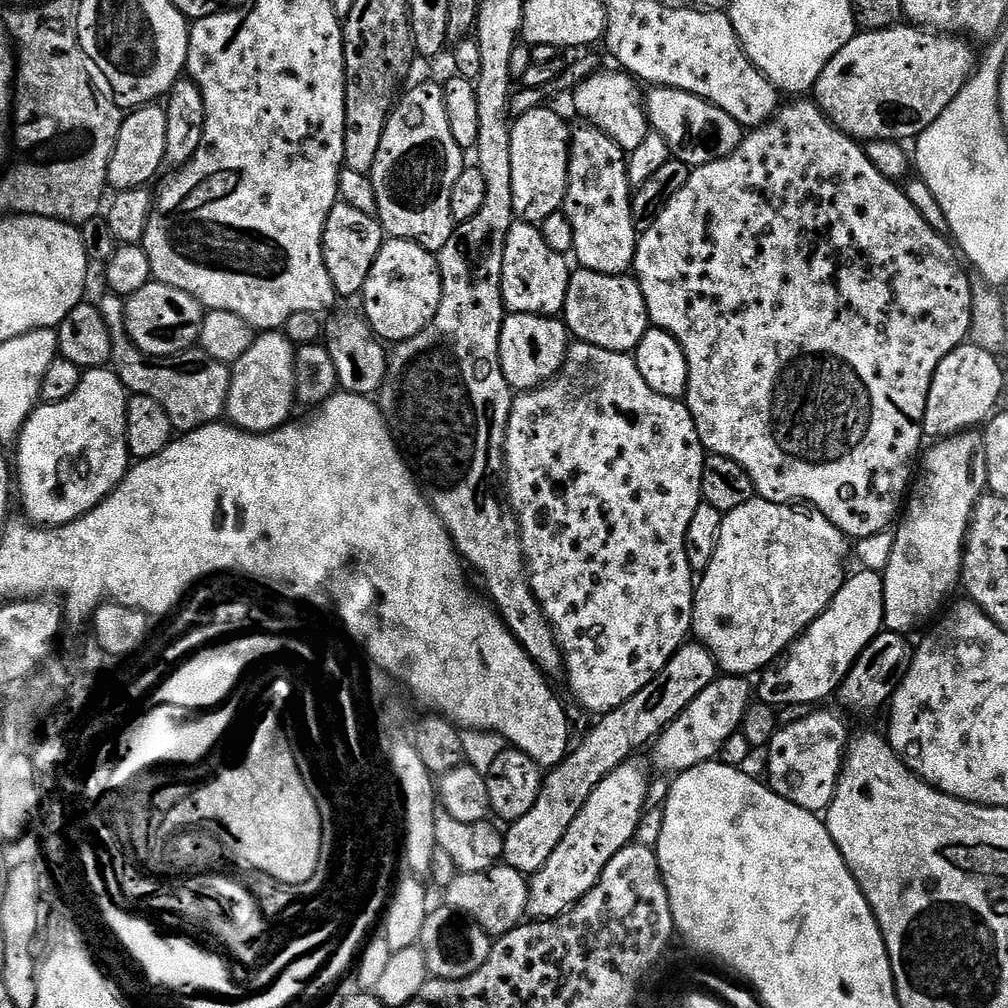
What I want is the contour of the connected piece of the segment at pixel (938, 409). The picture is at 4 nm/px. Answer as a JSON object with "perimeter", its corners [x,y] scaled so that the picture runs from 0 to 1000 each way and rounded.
{"perimeter":[[[957,339],[942,351],[938,351],[938,355],[935,355],[931,367],[927,367],[927,375],[923,379],[923,391],[919,395],[916,420],[918,434],[936,435],[971,426],[989,408],[988,400],[996,389],[996,369],[992,366],[991,359],[984,353],[987,352],[981,346],[974,345],[967,339]]]}

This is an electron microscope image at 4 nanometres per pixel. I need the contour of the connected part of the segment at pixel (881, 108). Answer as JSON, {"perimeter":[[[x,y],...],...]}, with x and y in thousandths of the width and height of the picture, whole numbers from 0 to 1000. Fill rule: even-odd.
{"perimeter":[[[893,27],[854,31],[827,54],[810,79],[808,95],[813,106],[830,120],[837,119],[833,120],[836,126],[850,136],[864,133],[869,137],[893,137],[889,135],[916,131],[964,76],[966,56],[964,60],[964,48],[958,41],[932,44],[930,33],[920,27]]]}

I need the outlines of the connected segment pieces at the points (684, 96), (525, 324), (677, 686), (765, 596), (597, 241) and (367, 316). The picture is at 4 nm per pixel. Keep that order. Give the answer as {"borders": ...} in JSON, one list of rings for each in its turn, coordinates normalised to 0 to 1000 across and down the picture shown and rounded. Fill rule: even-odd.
{"borders":[[[[647,85],[641,91],[644,124],[661,137],[663,150],[670,158],[684,165],[703,163],[705,159],[723,155],[736,138],[736,124],[712,104],[689,95],[677,87]]],[[[510,310],[501,313],[496,328],[496,362],[500,374],[512,387],[531,385],[556,368],[563,352],[565,330],[559,316]]],[[[680,637],[671,646],[669,653],[665,653],[663,660],[640,683],[633,685],[633,688],[629,688],[629,692],[625,692],[607,706],[598,707],[592,713],[595,715],[580,728],[579,735],[572,742],[570,739],[560,754],[545,765],[548,766],[545,770],[543,767],[539,771],[536,787],[530,800],[526,800],[526,804],[522,804],[522,808],[518,808],[518,812],[507,814],[503,818],[500,825],[499,856],[503,860],[521,867],[527,867],[538,859],[542,859],[542,851],[546,851],[546,847],[550,847],[550,839],[554,839],[554,835],[558,835],[562,823],[565,823],[565,815],[569,815],[569,812],[573,812],[577,800],[581,800],[581,792],[585,792],[585,788],[589,788],[589,780],[593,780],[593,776],[597,776],[597,772],[601,772],[601,768],[605,768],[613,760],[624,757],[626,750],[623,749],[626,746],[633,745],[638,738],[646,739],[663,718],[669,716],[673,712],[673,708],[677,708],[677,704],[681,704],[681,700],[685,700],[685,696],[688,696],[688,692],[692,688],[696,688],[696,685],[700,685],[700,681],[704,681],[704,677],[710,675],[711,670],[710,653],[702,641],[693,637]]],[[[747,494],[717,509],[715,516],[718,517],[714,520],[710,545],[698,563],[698,572],[693,572],[690,589],[702,593],[700,589],[710,589],[706,583],[718,583],[718,577],[726,583],[730,562],[744,562],[744,558],[750,562],[748,554],[754,552],[754,664],[757,665],[823,601],[842,566],[843,536],[823,514],[782,498],[769,500],[766,496]]],[[[579,121],[575,128],[567,131],[565,154],[563,157],[563,188],[560,193],[559,213],[563,213],[567,225],[567,246],[571,249],[574,265],[585,266],[590,270],[610,270],[619,272],[628,265],[631,256],[632,231],[627,231],[628,191],[623,186],[623,161],[615,142],[595,130],[590,122]]],[[[386,237],[377,246],[375,256],[361,281],[359,313],[370,329],[381,339],[392,339],[413,333],[433,316],[440,301],[442,287],[438,264],[431,264],[434,255],[430,251],[419,252],[417,260],[411,260],[405,238]]]]}

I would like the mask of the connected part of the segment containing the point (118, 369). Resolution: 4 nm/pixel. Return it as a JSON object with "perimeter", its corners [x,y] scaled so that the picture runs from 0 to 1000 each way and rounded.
{"perimeter":[[[110,288],[104,291],[97,298],[97,305],[109,327],[109,364],[128,390],[153,395],[153,399],[165,407],[176,430],[191,429],[194,425],[215,420],[223,412],[226,403],[226,388],[230,378],[227,362],[208,355],[201,347],[178,349],[175,353],[146,353],[127,333],[127,325],[123,321],[124,295]]]}

